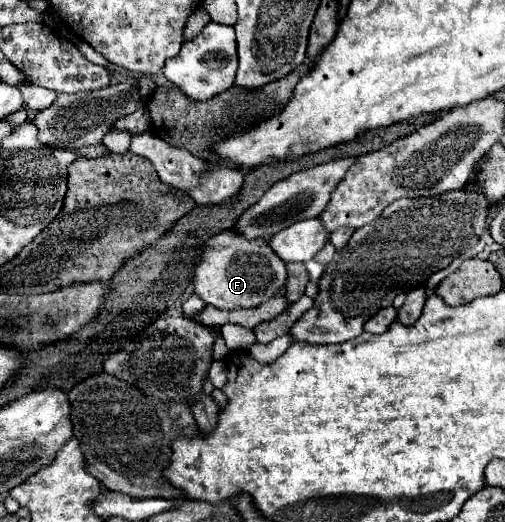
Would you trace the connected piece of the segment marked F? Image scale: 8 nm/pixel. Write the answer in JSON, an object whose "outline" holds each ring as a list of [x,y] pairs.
{"outline":[[[234,229],[210,237],[194,271],[194,293],[218,309],[250,309],[278,295],[286,285],[286,263],[272,253],[268,241],[270,235],[248,241]]]}

